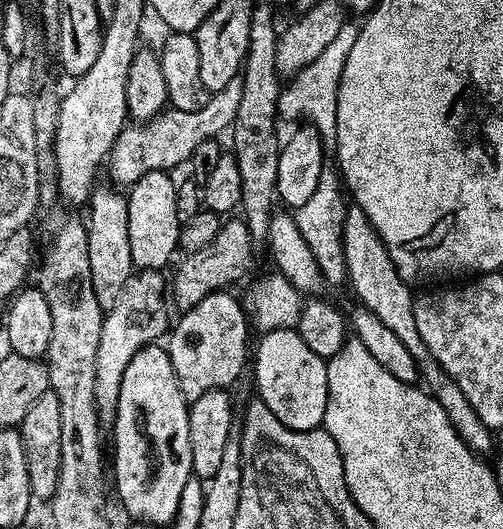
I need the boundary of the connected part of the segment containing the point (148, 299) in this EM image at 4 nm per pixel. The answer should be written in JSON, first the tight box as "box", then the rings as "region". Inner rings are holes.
{"box":[94,270,170,423],"region":[[[136,270],[130,276],[130,280],[126,280],[122,288],[122,296],[118,296],[114,308],[110,308],[105,313],[102,336],[98,336],[98,360],[94,360],[94,400],[101,423],[115,423],[122,376],[126,372],[126,364],[134,360],[134,352],[163,339],[169,333],[170,302],[166,297],[164,276],[158,270]]]}

